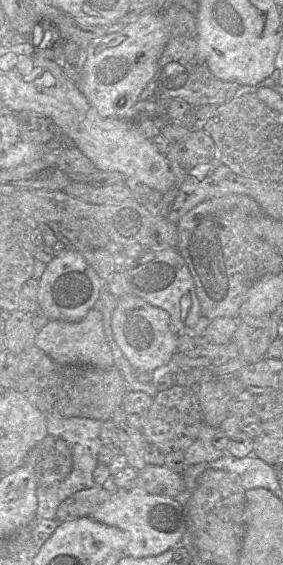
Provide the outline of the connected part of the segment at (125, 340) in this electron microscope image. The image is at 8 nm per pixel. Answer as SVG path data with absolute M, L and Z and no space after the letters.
M136 296L118 298L112 316L112 333L123 355L136 371L153 372L168 366L177 351L178 333L173 330L168 312Z

